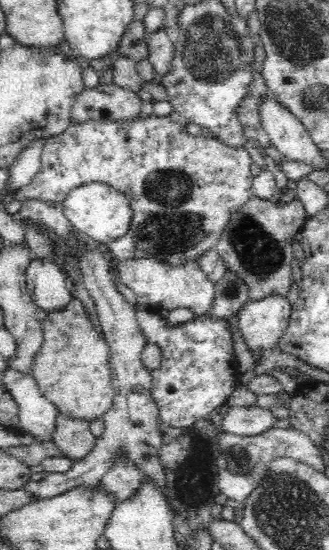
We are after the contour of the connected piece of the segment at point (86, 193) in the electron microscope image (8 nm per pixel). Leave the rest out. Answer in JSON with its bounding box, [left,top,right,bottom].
[62,182,130,244]

